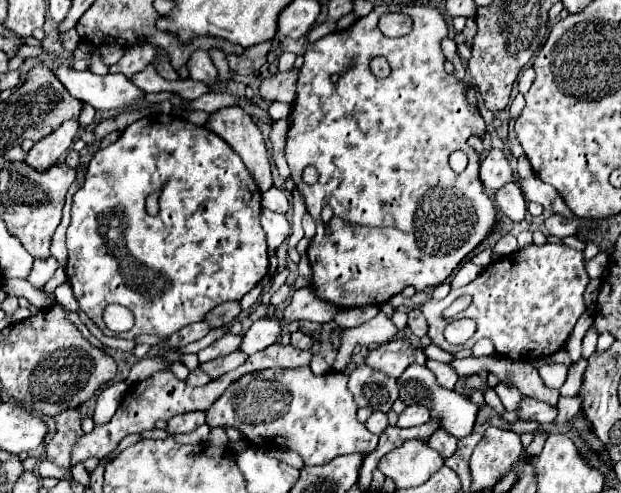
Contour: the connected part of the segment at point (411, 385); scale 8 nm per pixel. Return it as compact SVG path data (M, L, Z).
M411 364L399 376L399 396L405 400L405 404L425 404L431 412L431 418L439 420L439 428L449 430L449 434L453 434L459 440L473 432L473 424L475 424L477 412L481 408L479 404L471 402L469 396L463 396L455 390L447 390L447 388L439 386L435 380L435 374L427 366L417 366L417 364Z

